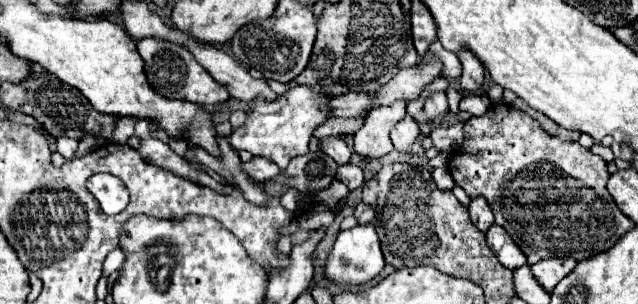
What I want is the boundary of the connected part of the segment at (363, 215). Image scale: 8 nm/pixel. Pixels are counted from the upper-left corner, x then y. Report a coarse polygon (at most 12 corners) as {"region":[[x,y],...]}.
{"region":[[360,202],[354,210],[358,224],[374,220],[376,212],[370,204]]}

